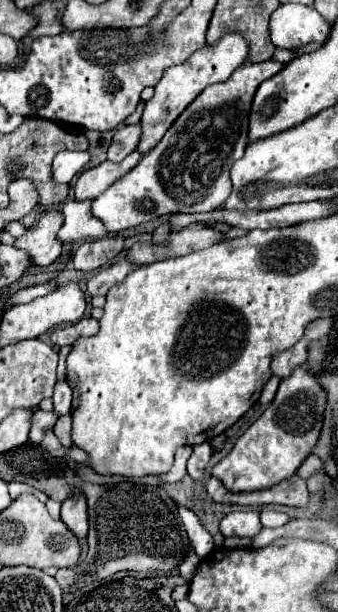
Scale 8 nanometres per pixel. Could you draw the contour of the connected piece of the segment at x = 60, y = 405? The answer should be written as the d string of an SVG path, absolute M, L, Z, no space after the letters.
M58 382L54 388L54 412L58 412L58 416L70 412L70 402L72 402L72 390L66 382Z

